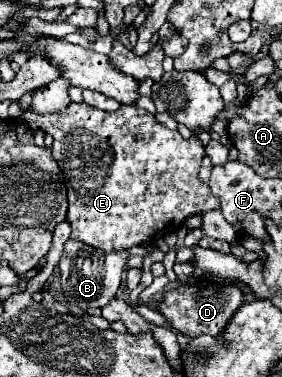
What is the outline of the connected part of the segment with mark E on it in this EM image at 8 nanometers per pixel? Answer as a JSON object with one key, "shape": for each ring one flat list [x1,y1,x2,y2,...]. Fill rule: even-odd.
{"shape":[[71,103,57,113,23,113,21,119,33,129,45,129,55,139,51,151,65,175,65,187,69,195,67,221,71,225,71,239,87,243,89,247,101,249,105,253,115,249,129,249,175,233,191,215,203,215,219,209,219,199,211,195,209,185,199,181,199,169,205,157,201,139,183,139,179,131,167,129,145,109,121,105,117,111,107,113,89,107,87,103]]}

